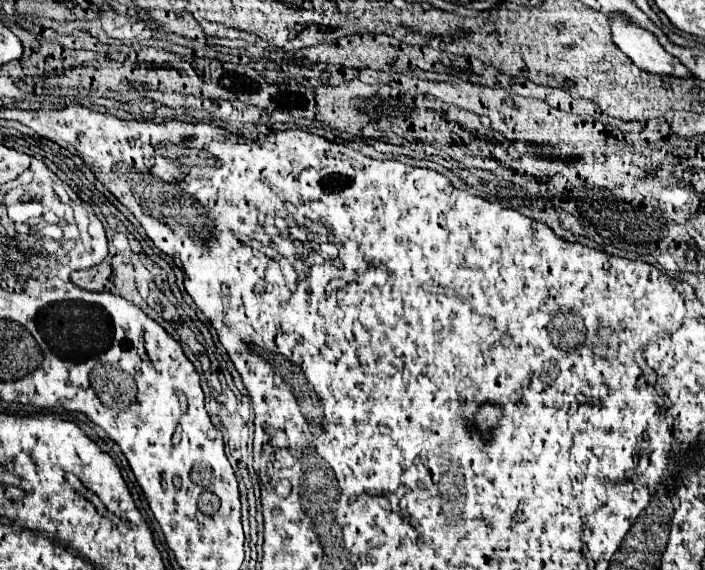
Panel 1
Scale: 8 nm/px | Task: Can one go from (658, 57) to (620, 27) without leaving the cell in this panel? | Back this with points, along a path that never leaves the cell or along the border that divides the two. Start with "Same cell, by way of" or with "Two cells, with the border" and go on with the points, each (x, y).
Same cell, by way of (639, 46)

